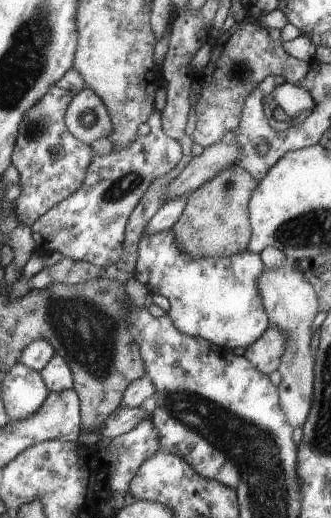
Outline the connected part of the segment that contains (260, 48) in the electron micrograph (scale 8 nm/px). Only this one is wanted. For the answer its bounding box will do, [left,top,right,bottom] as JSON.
[192,22,311,149]

